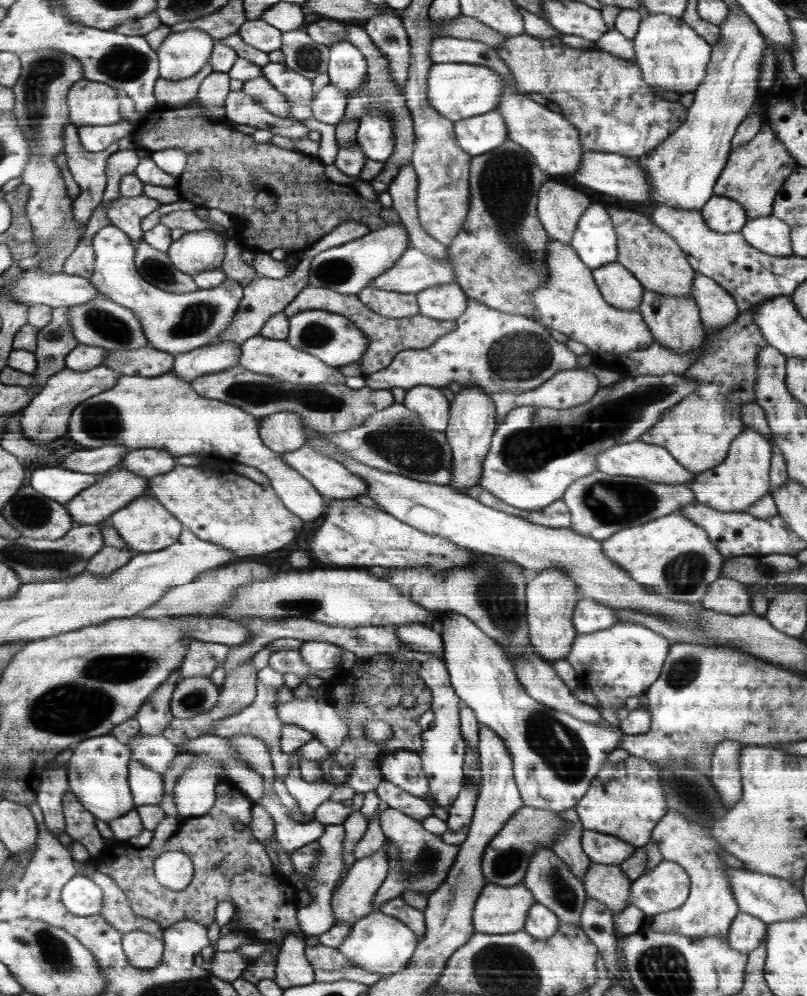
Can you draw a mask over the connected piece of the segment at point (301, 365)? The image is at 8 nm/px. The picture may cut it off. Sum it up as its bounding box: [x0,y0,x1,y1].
[241,335,345,384]

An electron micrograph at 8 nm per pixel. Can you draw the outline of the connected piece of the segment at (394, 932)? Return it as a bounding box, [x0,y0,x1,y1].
[337,912,419,977]

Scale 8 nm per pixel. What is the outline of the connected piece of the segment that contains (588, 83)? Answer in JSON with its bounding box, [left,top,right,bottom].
[494,33,687,158]

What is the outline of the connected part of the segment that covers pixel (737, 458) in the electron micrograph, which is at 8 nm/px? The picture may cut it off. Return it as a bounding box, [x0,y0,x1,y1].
[688,428,773,511]

